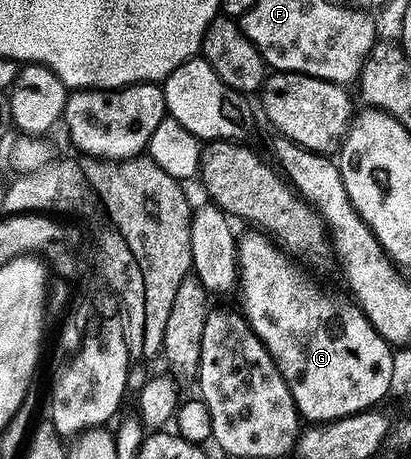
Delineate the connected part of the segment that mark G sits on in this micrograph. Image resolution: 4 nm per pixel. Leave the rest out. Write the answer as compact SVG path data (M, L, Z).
M257 229L250 232L250 235L242 234L237 244L237 255L241 259L239 296L241 295L241 303L245 306L243 314L277 362L278 369L293 394L300 418L309 425L338 423L341 419L374 410L385 398L389 399L395 373L395 351L369 324L365 312L348 298L345 300L337 295L328 295L297 264L300 262L278 247L268 235Z

